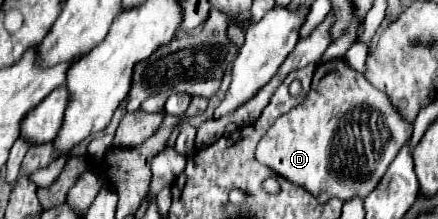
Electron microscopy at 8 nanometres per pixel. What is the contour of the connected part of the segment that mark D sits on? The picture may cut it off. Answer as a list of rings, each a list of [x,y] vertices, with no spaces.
[[[344,58],[324,62],[316,68],[312,90],[302,104],[292,108],[290,112],[282,114],[270,130],[264,134],[256,148],[256,160],[264,166],[270,166],[280,176],[288,178],[310,190],[320,202],[336,196],[342,202],[354,196],[366,196],[386,174],[390,162],[398,156],[398,150],[410,140],[412,126],[402,120],[398,110],[390,104],[382,90],[370,86],[362,72],[354,70]]]

